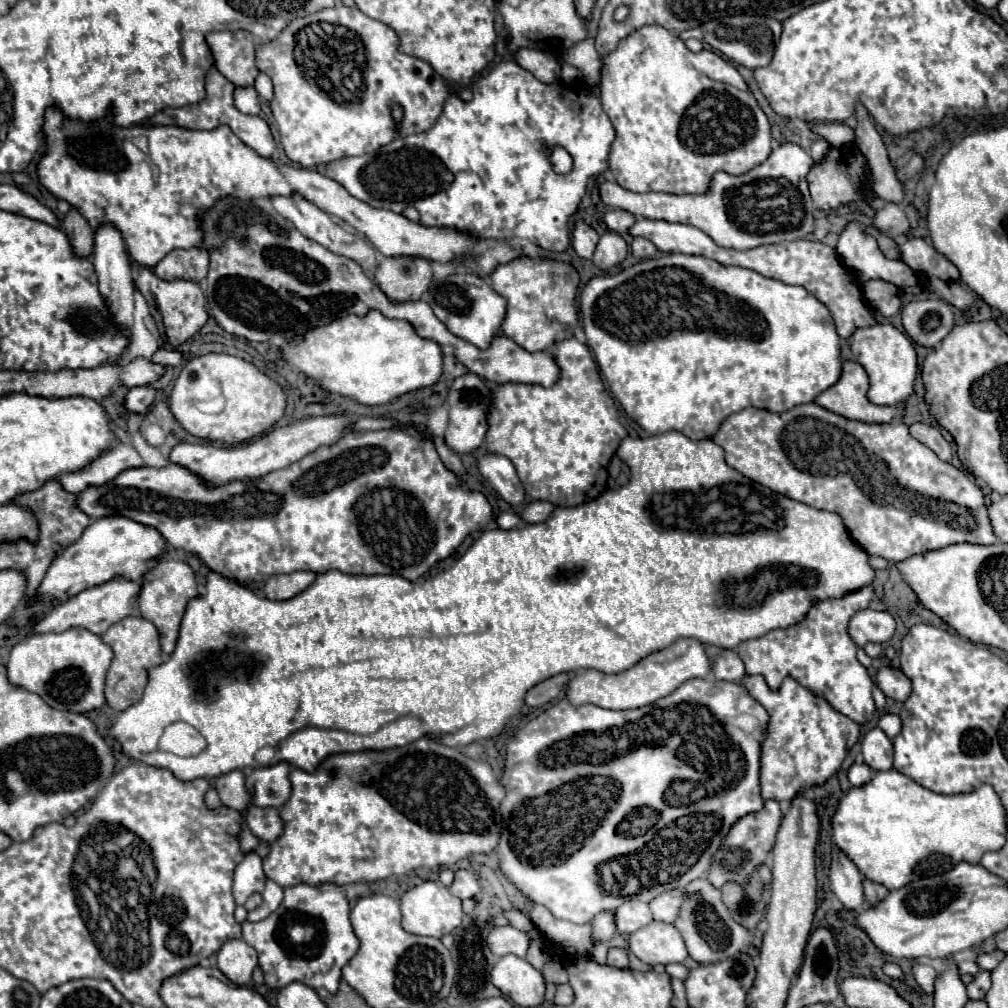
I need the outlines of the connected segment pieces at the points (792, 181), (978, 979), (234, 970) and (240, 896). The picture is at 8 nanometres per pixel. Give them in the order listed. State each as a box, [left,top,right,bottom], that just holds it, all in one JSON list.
[[599,142,813,250],[967,970,991,1000],[217,940,257,986],[233,852,265,904]]

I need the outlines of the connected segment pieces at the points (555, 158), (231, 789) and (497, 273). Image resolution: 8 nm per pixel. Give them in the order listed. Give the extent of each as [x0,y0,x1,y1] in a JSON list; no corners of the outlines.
[[551,148,571,172],[215,770,251,812],[491,256,579,350]]

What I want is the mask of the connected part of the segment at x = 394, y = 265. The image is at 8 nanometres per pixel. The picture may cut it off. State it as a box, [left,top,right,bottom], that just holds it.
[375,256,431,302]

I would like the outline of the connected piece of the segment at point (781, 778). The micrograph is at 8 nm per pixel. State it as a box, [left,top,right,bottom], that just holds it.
[743,676,860,800]

